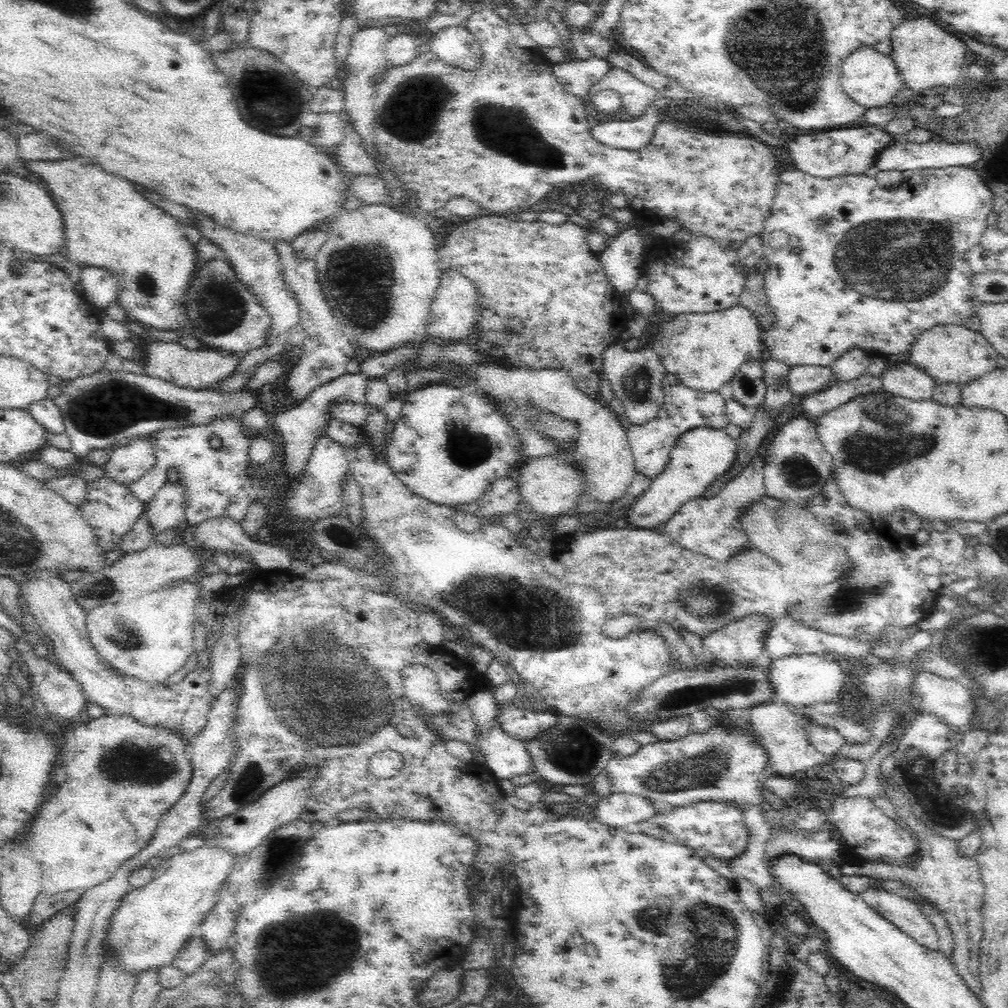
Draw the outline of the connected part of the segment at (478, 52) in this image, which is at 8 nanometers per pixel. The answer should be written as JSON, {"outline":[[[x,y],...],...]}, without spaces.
{"outline":[[[465,24],[448,26],[423,38],[423,46],[435,52],[445,63],[476,70],[482,64],[483,50]]]}

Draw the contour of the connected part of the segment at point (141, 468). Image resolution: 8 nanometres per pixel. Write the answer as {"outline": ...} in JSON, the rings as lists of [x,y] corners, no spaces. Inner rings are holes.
{"outline":[[[151,437],[133,438],[126,442],[120,442],[109,451],[108,462],[102,471],[126,488],[142,478],[146,471],[149,471],[156,464]]]}

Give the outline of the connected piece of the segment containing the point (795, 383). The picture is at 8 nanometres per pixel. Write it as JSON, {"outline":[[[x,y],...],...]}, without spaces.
{"outline":[[[790,366],[786,379],[788,388],[798,398],[826,389],[834,381],[832,369],[828,366]]]}

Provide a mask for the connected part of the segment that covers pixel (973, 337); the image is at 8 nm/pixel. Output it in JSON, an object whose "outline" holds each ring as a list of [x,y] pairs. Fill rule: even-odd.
{"outline":[[[944,324],[923,332],[912,349],[901,358],[907,363],[914,364],[924,369],[928,375],[934,378],[936,384],[956,383],[964,385],[979,376],[996,370],[1002,363],[1000,355],[991,346],[990,341],[981,333],[974,324]]]}

